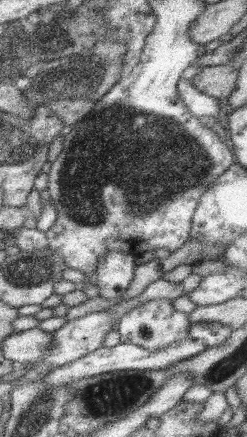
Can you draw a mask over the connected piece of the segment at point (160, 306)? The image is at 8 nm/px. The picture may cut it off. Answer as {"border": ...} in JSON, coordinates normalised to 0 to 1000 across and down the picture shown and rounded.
{"border":[[[652,680],[522,709],[478,737],[474,755],[490,764],[490,783],[538,785],[636,803],[668,799],[709,780],[749,776],[765,767],[773,744],[765,721],[717,709],[700,684]]]}

